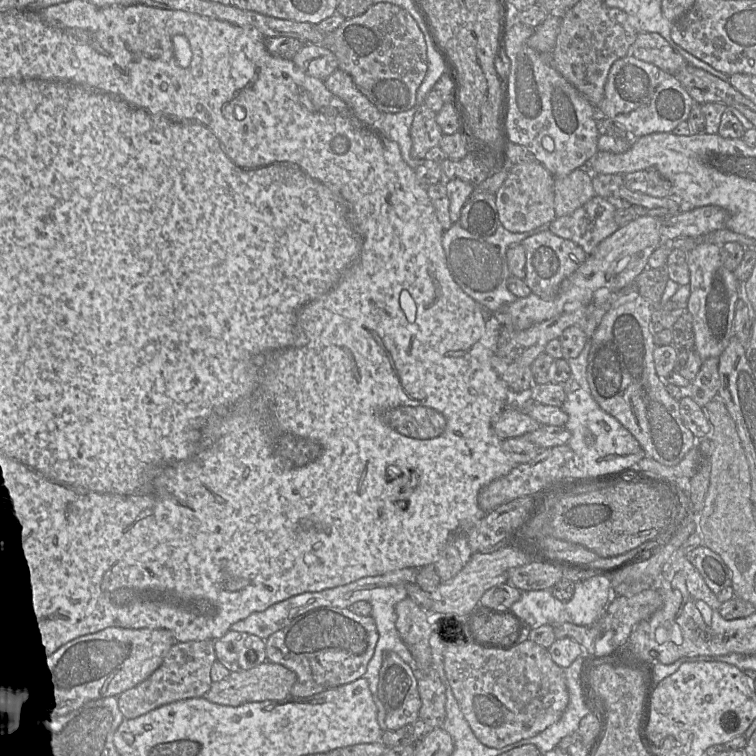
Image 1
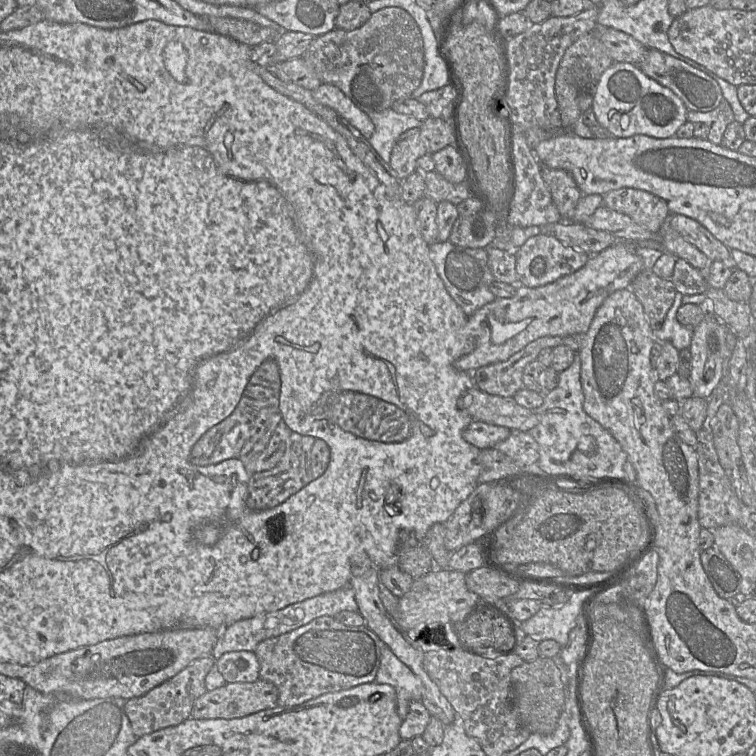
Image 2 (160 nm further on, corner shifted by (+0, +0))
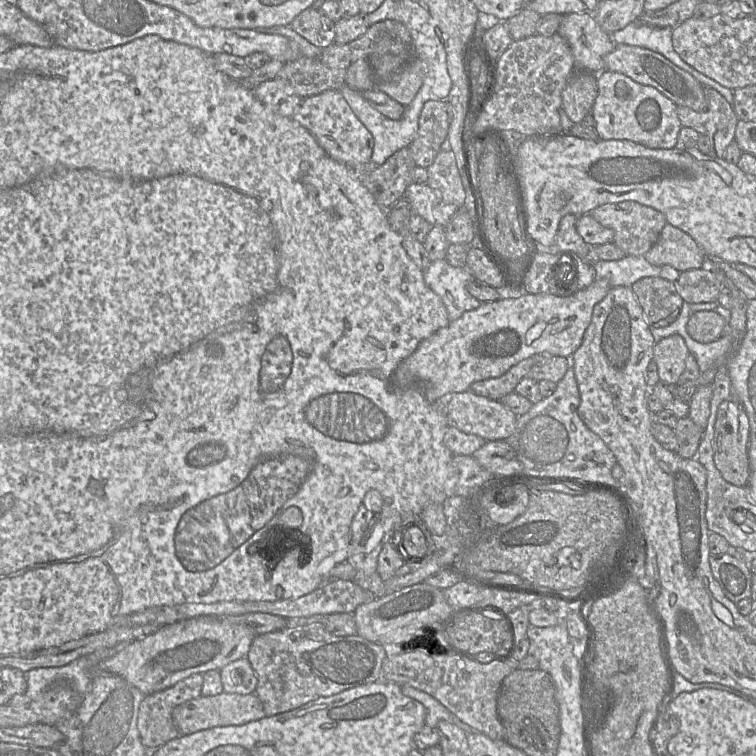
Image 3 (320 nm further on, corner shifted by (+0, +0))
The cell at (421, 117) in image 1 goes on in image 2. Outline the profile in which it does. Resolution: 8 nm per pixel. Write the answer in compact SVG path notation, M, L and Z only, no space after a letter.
M415 127L398 137L388 165L395 176L402 181L416 170L417 160L425 154L427 150L421 139L420 128Z

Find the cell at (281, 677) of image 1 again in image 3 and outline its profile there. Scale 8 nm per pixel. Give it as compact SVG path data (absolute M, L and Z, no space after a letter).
M222 692L215 696L203 696L189 700L174 708L172 720L180 735L189 735L214 727L238 726L266 717L263 705L255 693L236 694Z

